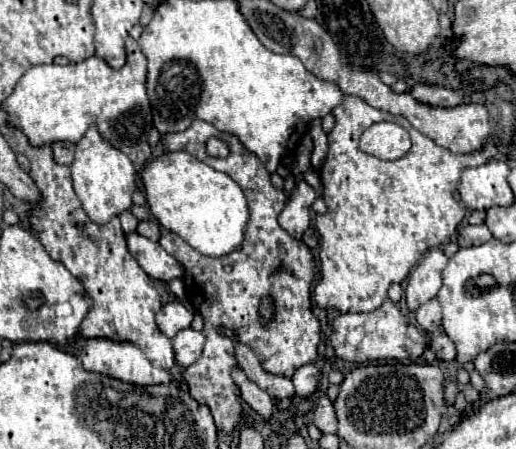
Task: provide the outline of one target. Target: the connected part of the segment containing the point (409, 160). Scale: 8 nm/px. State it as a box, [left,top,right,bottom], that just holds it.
[315,95,497,313]

